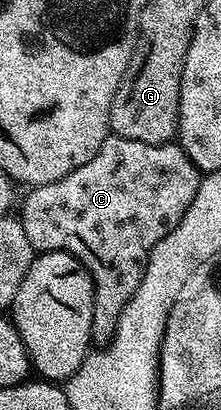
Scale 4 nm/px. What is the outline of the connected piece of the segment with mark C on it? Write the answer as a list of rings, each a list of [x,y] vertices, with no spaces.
[[[109,135],[108,139],[102,142],[102,146],[94,154],[94,158],[90,158],[90,162],[86,162],[86,166],[78,166],[78,170],[66,174],[66,178],[58,178],[58,182],[50,182],[46,186],[38,186],[29,191],[30,194],[25,198],[20,212],[18,208],[18,219],[22,222],[22,230],[26,230],[26,238],[30,238],[32,249],[37,253],[69,252],[74,258],[78,258],[80,265],[90,274],[92,289],[94,290],[91,328],[91,343],[93,345],[103,346],[111,340],[112,334],[118,326],[118,318],[122,314],[126,302],[130,302],[134,290],[138,290],[140,279],[144,273],[144,264],[148,260],[148,255],[152,253],[153,246],[158,242],[162,242],[162,238],[166,238],[166,234],[170,234],[170,230],[174,230],[174,226],[178,226],[182,214],[186,214],[190,202],[194,202],[194,194],[198,194],[198,186],[201,179],[202,173],[200,169],[194,166],[194,162],[190,162],[190,158],[185,154],[179,143],[147,144],[146,142],[134,142],[130,138]]]

